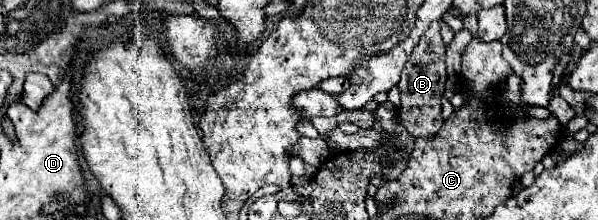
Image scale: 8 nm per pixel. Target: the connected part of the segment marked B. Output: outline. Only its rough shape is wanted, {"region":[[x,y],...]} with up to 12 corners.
{"region":[[429,25],[407,59],[401,125],[431,137],[441,125],[445,43]]}

